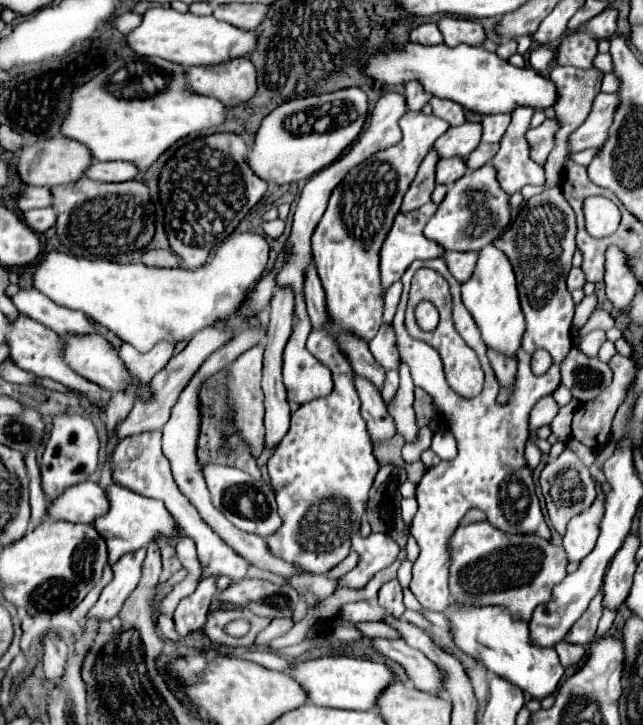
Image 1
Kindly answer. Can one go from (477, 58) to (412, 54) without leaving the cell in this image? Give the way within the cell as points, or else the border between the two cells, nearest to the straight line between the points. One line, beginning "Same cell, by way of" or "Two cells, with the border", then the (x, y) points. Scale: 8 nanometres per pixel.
Same cell, by way of (442, 69)

